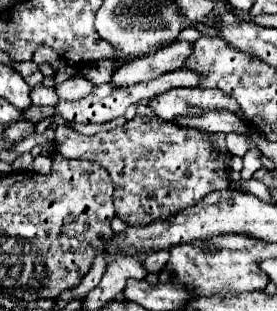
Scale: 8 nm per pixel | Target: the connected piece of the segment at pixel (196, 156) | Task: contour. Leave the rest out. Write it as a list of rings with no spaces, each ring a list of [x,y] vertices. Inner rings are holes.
[[[136,116],[118,128],[94,136],[80,136],[70,128],[64,130],[70,132],[70,136],[66,134],[66,142],[70,142],[64,144],[70,152],[68,158],[98,162],[108,170],[114,182],[116,216],[130,226],[148,226],[154,220],[168,220],[200,202],[206,194],[230,186],[228,172],[232,154],[216,148],[204,130],[150,116]]]

